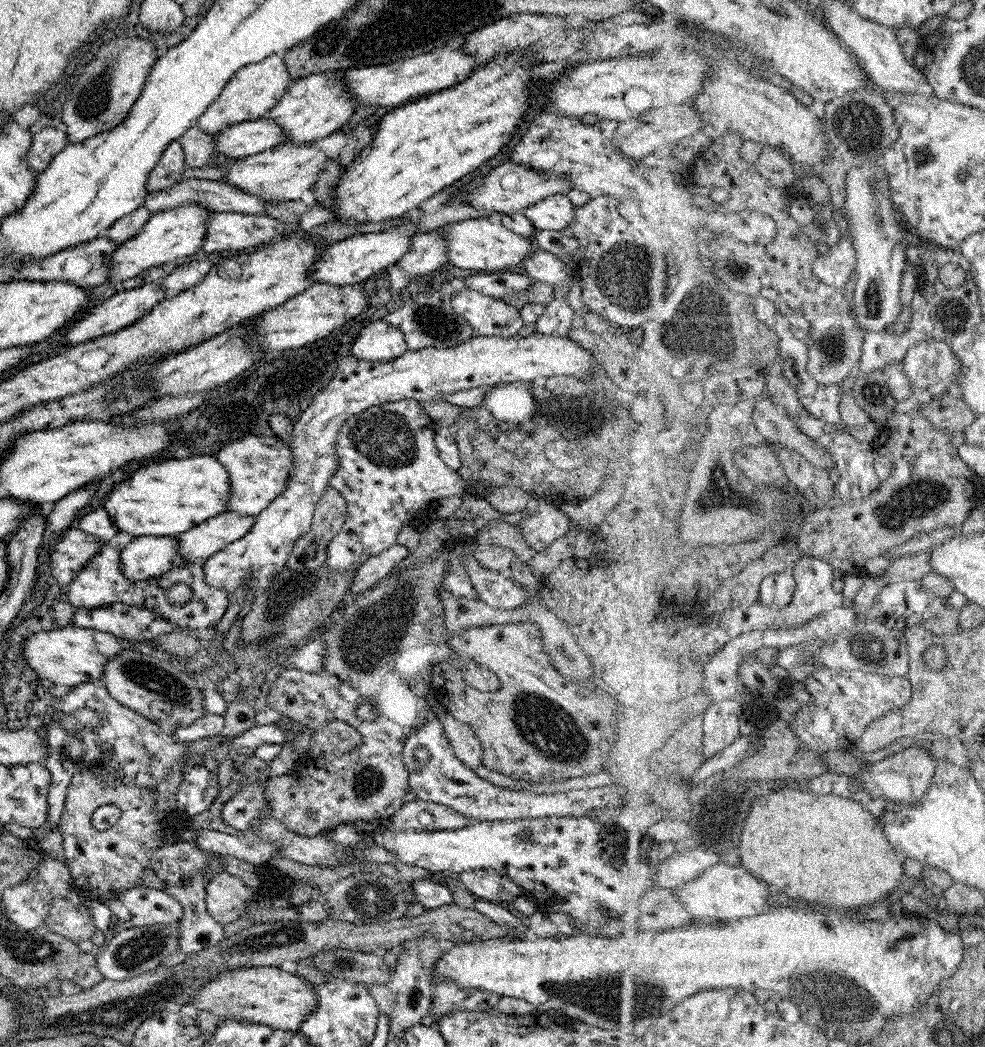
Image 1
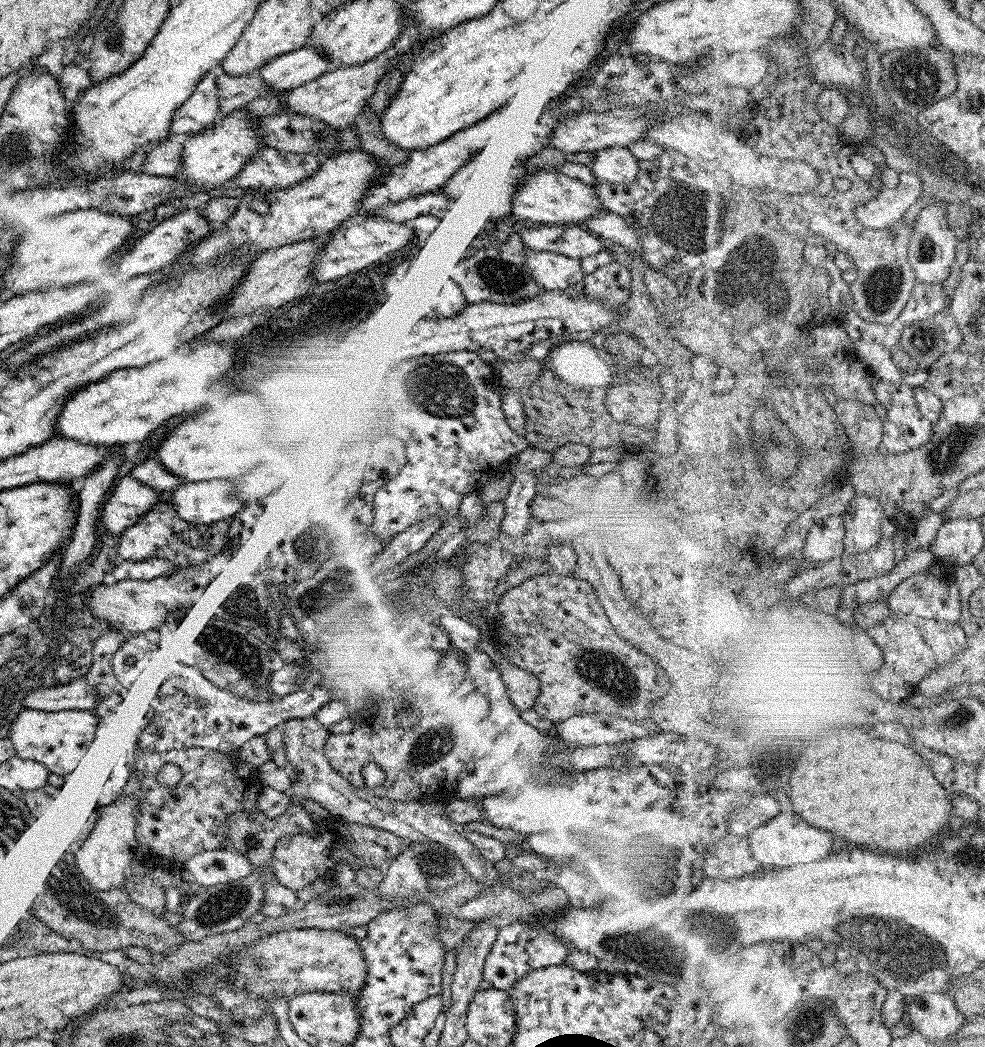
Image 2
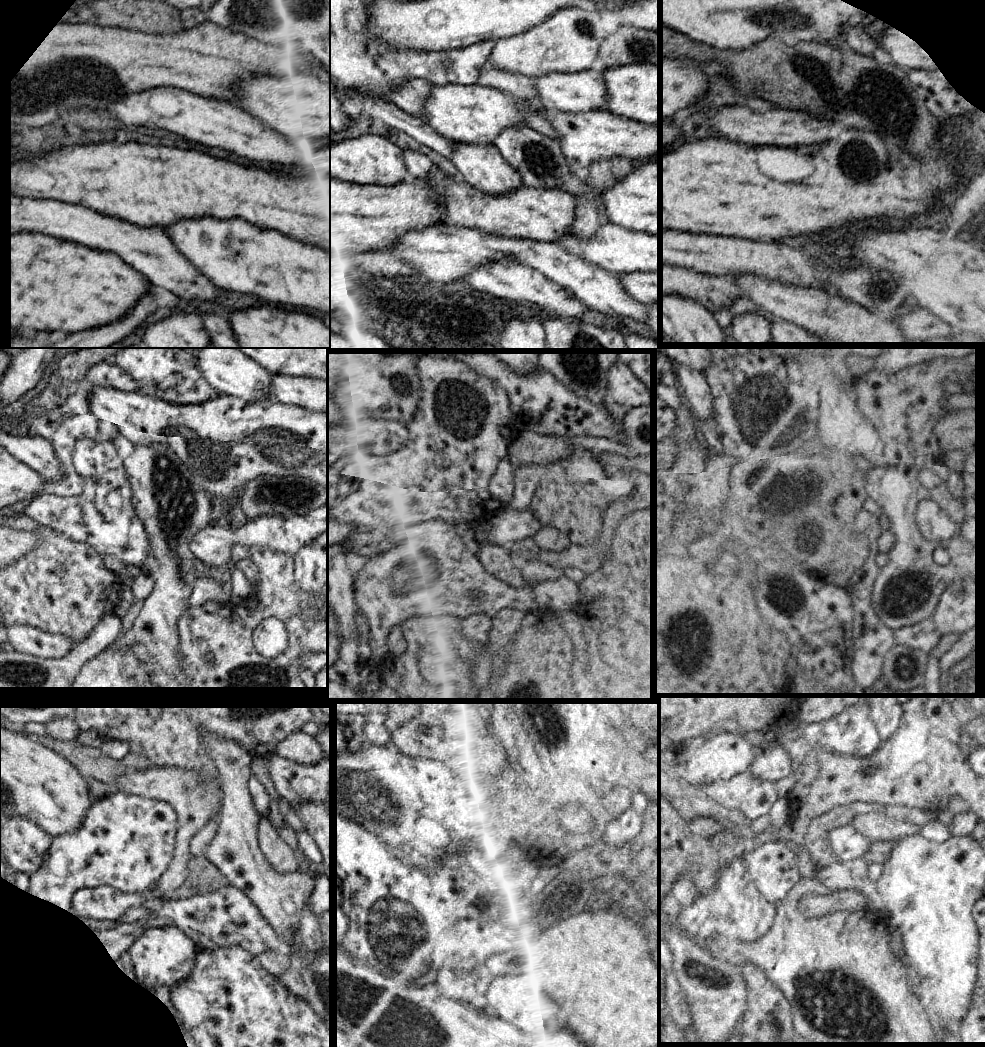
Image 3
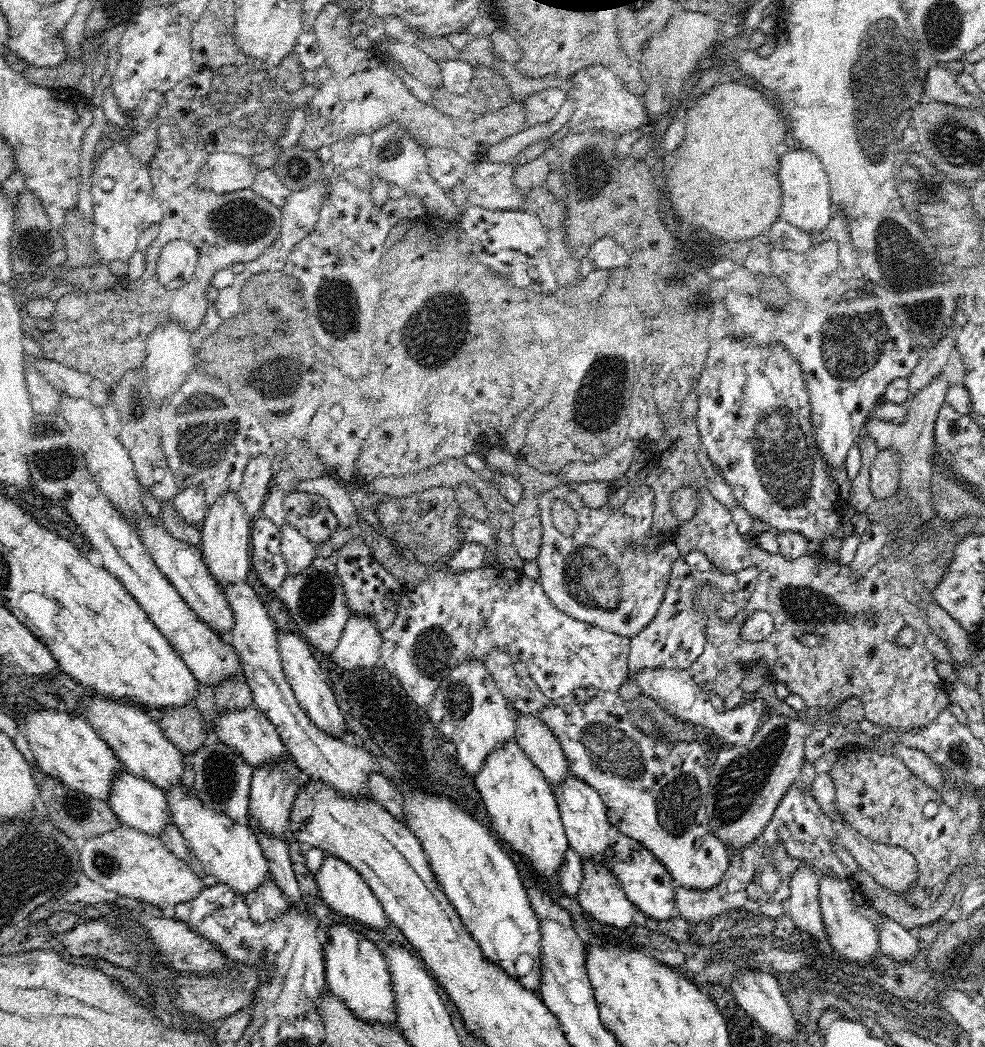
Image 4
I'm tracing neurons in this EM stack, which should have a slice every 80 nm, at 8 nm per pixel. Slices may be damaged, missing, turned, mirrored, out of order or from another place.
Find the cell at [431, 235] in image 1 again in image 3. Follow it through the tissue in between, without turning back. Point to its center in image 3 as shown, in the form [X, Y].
[711, 293]

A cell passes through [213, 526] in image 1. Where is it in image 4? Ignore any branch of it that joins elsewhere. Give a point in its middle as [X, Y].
[542, 746]

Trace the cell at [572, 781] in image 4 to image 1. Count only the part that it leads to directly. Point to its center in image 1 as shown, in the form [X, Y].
[143, 558]

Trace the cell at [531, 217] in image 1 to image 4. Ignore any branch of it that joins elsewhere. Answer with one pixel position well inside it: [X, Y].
[191, 504]

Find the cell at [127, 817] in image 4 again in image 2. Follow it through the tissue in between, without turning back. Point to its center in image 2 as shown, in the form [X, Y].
[289, 71]

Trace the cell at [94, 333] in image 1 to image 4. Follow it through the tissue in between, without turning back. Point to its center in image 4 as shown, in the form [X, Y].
[345, 892]

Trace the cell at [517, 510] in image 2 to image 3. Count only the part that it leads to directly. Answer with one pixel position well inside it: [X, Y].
[509, 525]

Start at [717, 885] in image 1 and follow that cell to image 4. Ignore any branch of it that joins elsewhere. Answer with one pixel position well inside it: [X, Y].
[806, 199]

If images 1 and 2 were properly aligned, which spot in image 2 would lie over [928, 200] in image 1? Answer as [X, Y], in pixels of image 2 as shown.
[982, 146]

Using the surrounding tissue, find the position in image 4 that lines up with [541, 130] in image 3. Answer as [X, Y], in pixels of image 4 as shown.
[198, 806]

